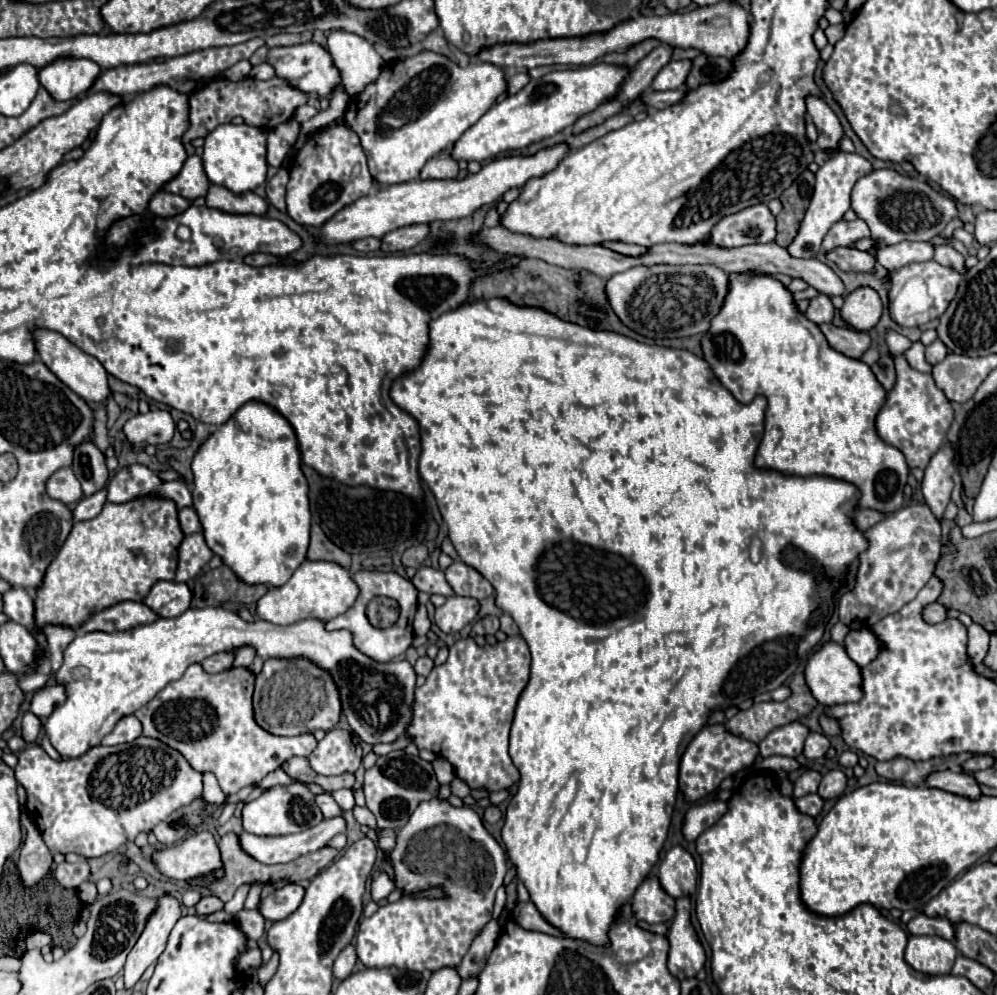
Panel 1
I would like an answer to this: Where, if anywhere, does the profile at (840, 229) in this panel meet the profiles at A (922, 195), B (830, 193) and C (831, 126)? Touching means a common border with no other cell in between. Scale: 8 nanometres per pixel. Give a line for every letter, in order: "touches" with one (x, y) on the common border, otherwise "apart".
A: touches (866, 223)
B: touches (828, 231)
C: apart

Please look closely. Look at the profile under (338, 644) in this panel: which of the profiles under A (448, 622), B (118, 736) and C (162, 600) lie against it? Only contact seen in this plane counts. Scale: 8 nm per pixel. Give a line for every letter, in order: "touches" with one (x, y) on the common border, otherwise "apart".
A: apart
B: touches (115, 725)
C: touches (176, 616)

